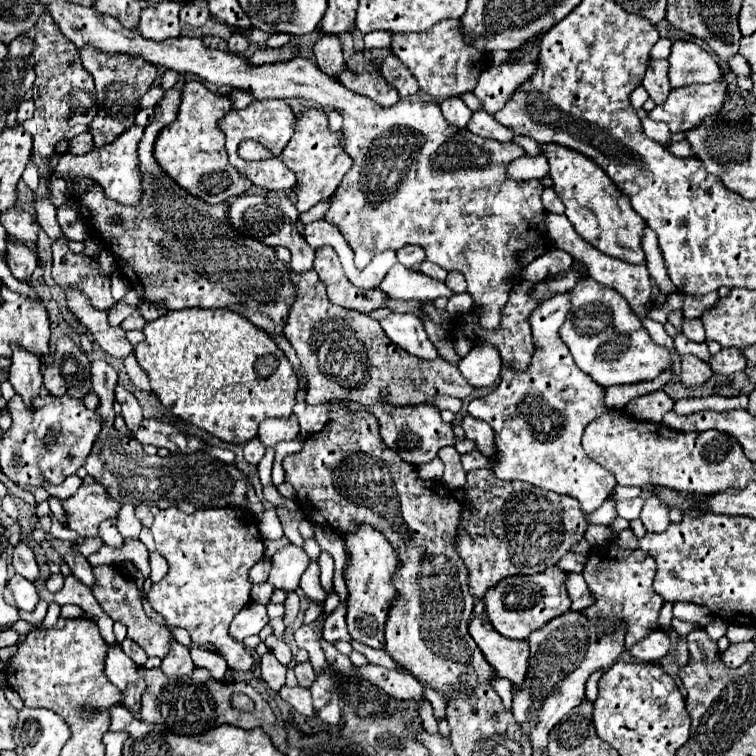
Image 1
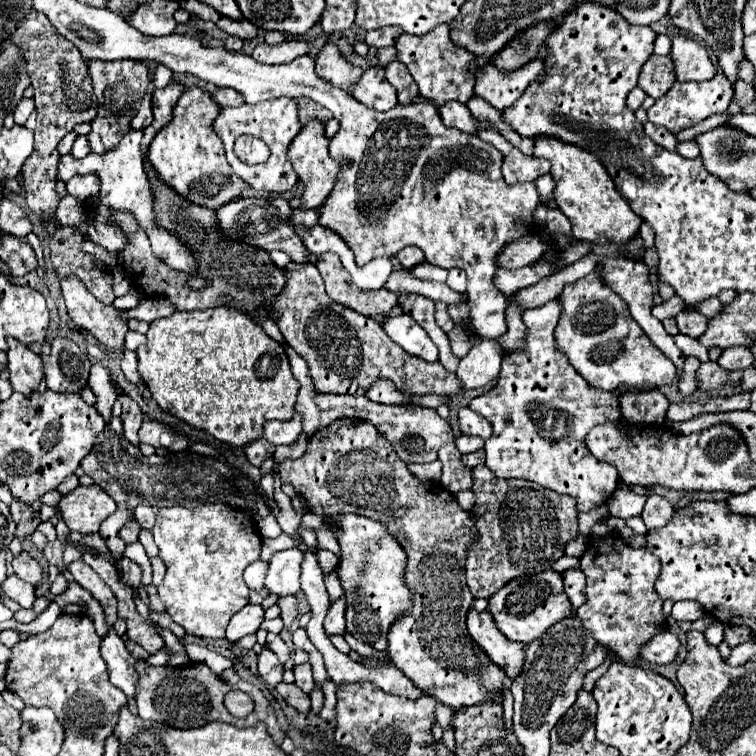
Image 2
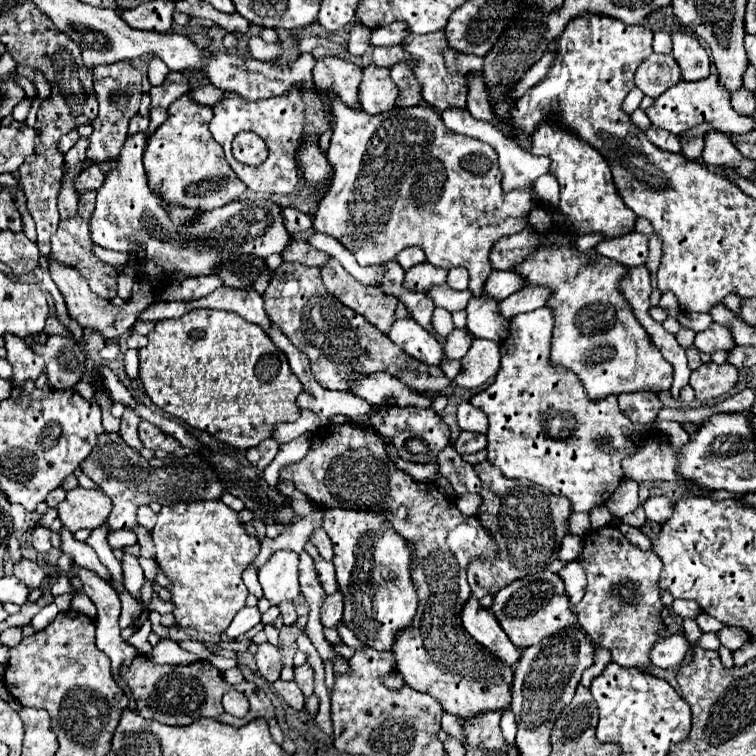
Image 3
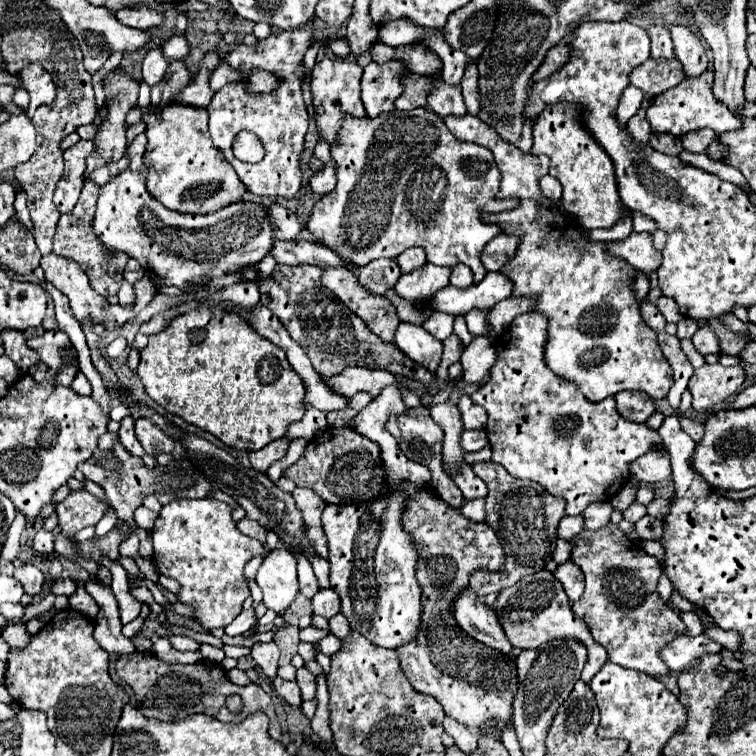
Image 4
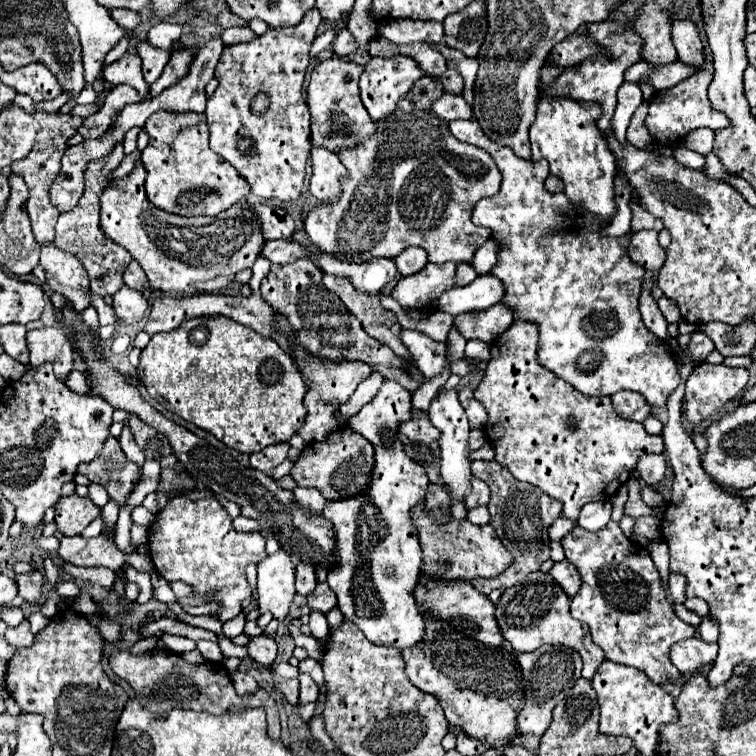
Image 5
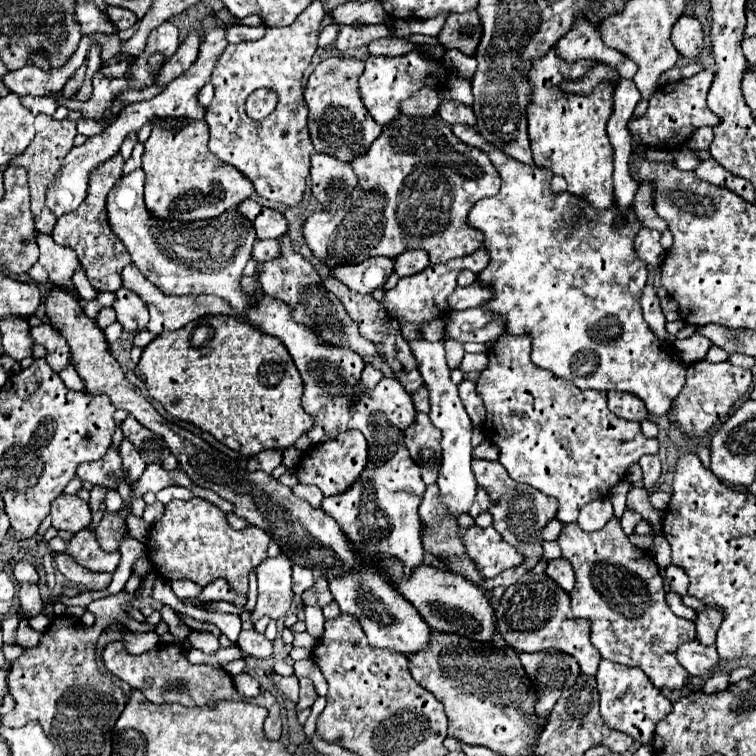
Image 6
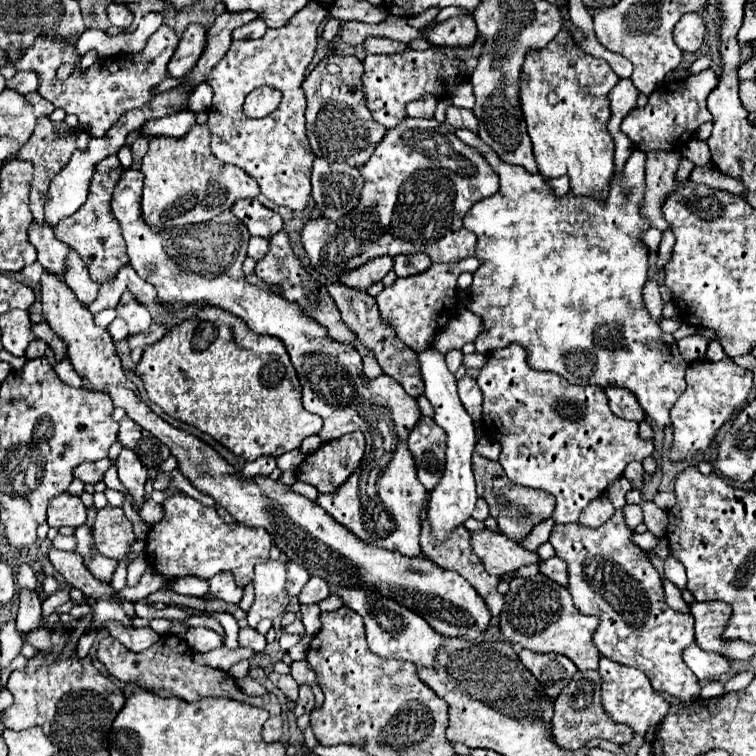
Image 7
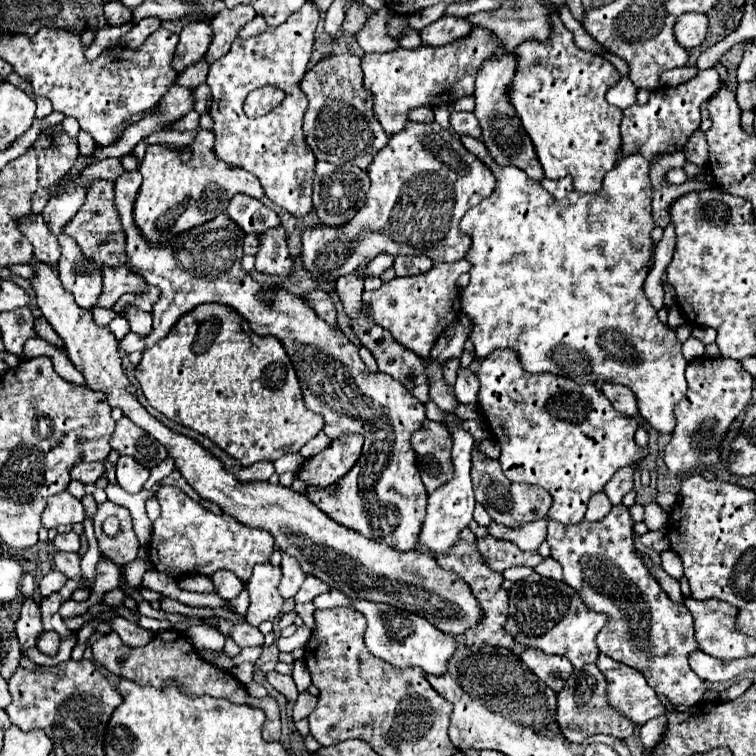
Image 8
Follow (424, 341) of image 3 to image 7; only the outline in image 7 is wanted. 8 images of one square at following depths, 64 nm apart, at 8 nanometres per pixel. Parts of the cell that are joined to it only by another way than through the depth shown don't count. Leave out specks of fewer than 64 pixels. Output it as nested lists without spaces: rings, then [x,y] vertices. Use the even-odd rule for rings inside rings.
[[[426,348],[418,352],[418,362],[422,370],[422,378],[426,384],[426,398],[430,400],[434,408],[434,422],[446,432],[446,466],[444,474],[438,482],[438,486],[432,490],[432,500],[430,500],[430,524],[432,524],[432,534],[438,540],[446,540],[452,532],[452,528],[460,526],[466,518],[470,518],[472,508],[476,504],[476,486],[474,486],[474,474],[470,466],[470,458],[476,446],[476,432],[474,432],[474,422],[464,410],[460,398],[458,398],[458,388],[456,388],[456,378],[448,370],[444,362],[444,354],[438,352],[436,348]]]

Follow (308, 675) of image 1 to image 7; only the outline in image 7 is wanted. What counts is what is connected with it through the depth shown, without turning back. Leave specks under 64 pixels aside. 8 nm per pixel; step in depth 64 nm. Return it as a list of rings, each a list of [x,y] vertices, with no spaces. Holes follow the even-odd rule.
[[[302,684],[302,686],[300,686],[300,698],[298,698],[298,702],[296,702],[294,714],[296,714],[296,716],[302,716],[304,712],[310,712],[312,706],[314,706],[312,686],[310,686],[310,684]]]

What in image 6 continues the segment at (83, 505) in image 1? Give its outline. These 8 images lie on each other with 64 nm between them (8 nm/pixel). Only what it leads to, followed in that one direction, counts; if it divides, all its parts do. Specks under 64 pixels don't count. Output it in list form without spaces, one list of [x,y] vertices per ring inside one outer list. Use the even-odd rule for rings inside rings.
[[[62,494],[52,502],[50,516],[52,516],[52,526],[56,530],[68,530],[72,534],[88,528],[92,522],[92,510],[88,502],[68,494]]]

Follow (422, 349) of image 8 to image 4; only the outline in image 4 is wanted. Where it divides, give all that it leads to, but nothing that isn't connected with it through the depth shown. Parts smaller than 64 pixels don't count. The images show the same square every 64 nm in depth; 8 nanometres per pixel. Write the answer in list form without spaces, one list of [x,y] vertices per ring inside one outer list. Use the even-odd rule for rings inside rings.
[[[500,234],[496,236],[496,240],[492,240],[486,248],[484,248],[484,268],[486,270],[500,270],[506,262],[510,262],[518,250],[520,238],[514,234]],[[424,264],[408,274],[402,274],[402,278],[396,284],[396,292],[406,298],[406,300],[430,300],[434,296],[434,292],[438,292],[440,288],[448,286],[448,278],[450,278],[450,268],[440,268],[434,264]]]

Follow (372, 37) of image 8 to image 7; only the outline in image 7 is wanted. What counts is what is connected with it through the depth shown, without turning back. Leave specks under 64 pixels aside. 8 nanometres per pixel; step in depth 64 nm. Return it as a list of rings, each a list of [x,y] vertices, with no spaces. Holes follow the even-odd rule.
[[[368,38],[364,42],[364,46],[366,46],[368,54],[396,54],[396,52],[408,48],[408,44],[396,42],[390,38]]]

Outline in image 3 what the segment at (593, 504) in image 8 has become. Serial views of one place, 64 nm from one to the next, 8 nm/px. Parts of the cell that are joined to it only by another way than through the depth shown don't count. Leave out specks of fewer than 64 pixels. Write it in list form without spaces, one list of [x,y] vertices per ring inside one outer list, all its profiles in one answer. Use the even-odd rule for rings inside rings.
[[[596,506],[596,508],[592,508],[590,516],[592,516],[592,528],[594,528],[594,530],[598,530],[598,528],[602,528],[602,526],[608,526],[608,524],[612,522],[612,514],[608,512],[606,506]]]

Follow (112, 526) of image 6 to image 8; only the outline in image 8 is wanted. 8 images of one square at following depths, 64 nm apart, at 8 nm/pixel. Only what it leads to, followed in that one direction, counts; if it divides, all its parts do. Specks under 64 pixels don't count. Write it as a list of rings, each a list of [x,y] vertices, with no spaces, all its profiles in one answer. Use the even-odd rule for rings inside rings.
[[[106,500],[104,504],[98,506],[98,512],[94,516],[94,524],[104,524],[104,520],[108,516],[116,516],[120,520],[120,532],[118,532],[118,536],[112,536],[112,538],[98,534],[98,546],[108,560],[116,562],[118,566],[124,566],[138,556],[138,548],[140,548],[138,538],[132,530],[132,518],[126,508],[116,506],[110,500]]]

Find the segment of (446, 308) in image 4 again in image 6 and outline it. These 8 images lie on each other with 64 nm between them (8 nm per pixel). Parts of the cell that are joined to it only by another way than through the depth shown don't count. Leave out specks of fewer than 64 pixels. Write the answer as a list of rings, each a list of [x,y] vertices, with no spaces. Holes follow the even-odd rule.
[[[474,282],[466,288],[456,288],[450,296],[448,296],[448,306],[450,310],[468,310],[468,308],[476,308],[476,306],[484,306],[492,300],[494,290],[482,282]]]

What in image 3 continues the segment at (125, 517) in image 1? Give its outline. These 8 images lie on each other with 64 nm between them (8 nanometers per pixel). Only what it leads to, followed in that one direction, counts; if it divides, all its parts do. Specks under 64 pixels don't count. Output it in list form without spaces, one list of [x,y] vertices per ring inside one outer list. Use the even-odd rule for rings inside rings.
[[[116,530],[112,534],[108,534],[108,544],[110,548],[124,548],[128,544],[136,544],[136,532],[134,530]]]

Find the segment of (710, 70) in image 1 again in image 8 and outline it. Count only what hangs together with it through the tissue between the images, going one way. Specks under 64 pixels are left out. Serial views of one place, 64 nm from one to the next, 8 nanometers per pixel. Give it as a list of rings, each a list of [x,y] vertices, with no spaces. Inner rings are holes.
[[[692,12],[682,14],[674,26],[676,42],[686,50],[700,46],[706,38],[706,32],[708,32],[706,14],[692,14]]]

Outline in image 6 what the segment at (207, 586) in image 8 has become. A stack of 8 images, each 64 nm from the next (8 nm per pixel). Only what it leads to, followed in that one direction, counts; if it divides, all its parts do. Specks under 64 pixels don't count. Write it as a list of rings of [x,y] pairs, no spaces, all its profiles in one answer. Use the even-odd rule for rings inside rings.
[[[174,580],[174,582],[170,582],[170,584],[172,584],[174,594],[176,594],[180,600],[184,600],[184,598],[194,598],[194,596],[198,596],[198,594],[202,592],[202,588],[200,588],[198,584],[192,584],[192,580]]]

